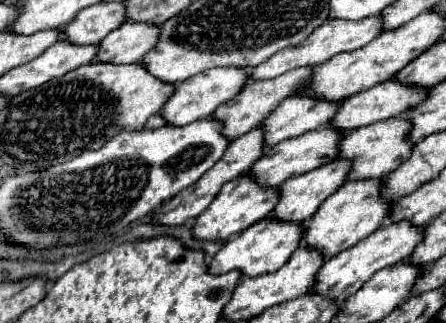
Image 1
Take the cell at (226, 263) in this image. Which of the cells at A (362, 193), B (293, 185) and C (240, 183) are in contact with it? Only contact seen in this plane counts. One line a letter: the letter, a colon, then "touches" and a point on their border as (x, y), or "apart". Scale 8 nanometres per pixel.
A: touches (301, 234)
B: touches (284, 221)
C: touches (246, 228)

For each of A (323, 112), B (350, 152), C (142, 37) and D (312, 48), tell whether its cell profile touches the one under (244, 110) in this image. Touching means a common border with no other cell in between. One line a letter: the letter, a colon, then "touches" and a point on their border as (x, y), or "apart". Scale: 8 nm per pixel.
A: touches (273, 108)
B: apart
C: apart
D: touches (280, 74)

